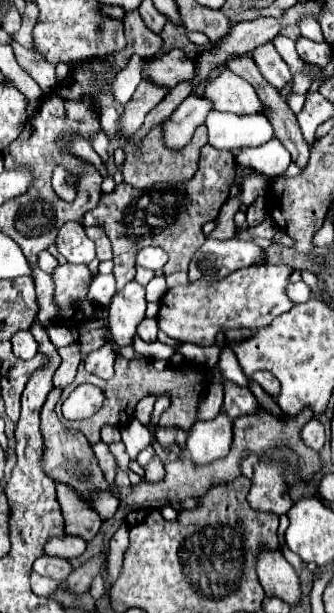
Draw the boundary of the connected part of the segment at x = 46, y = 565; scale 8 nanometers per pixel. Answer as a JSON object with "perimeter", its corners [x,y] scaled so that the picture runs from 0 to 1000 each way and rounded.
{"perimeter":[[[126,905],[102,915],[102,931],[114,938],[132,938],[132,941],[150,941],[150,945],[168,945],[168,948],[192,951],[204,945],[204,938],[216,935],[216,922],[210,922],[204,912]]]}

